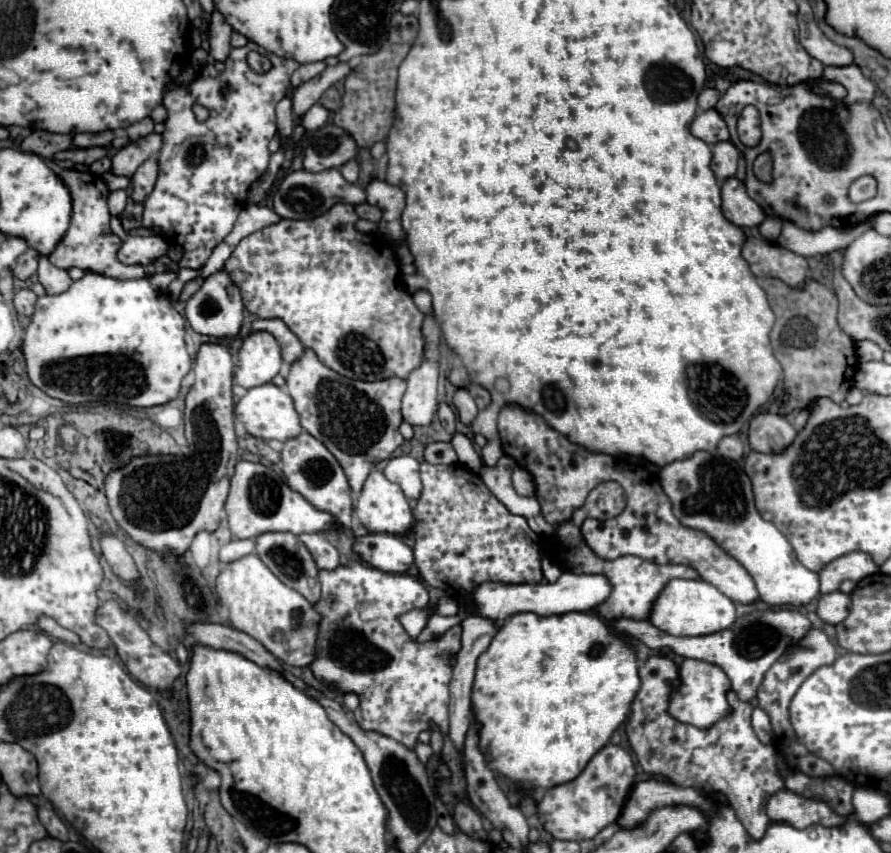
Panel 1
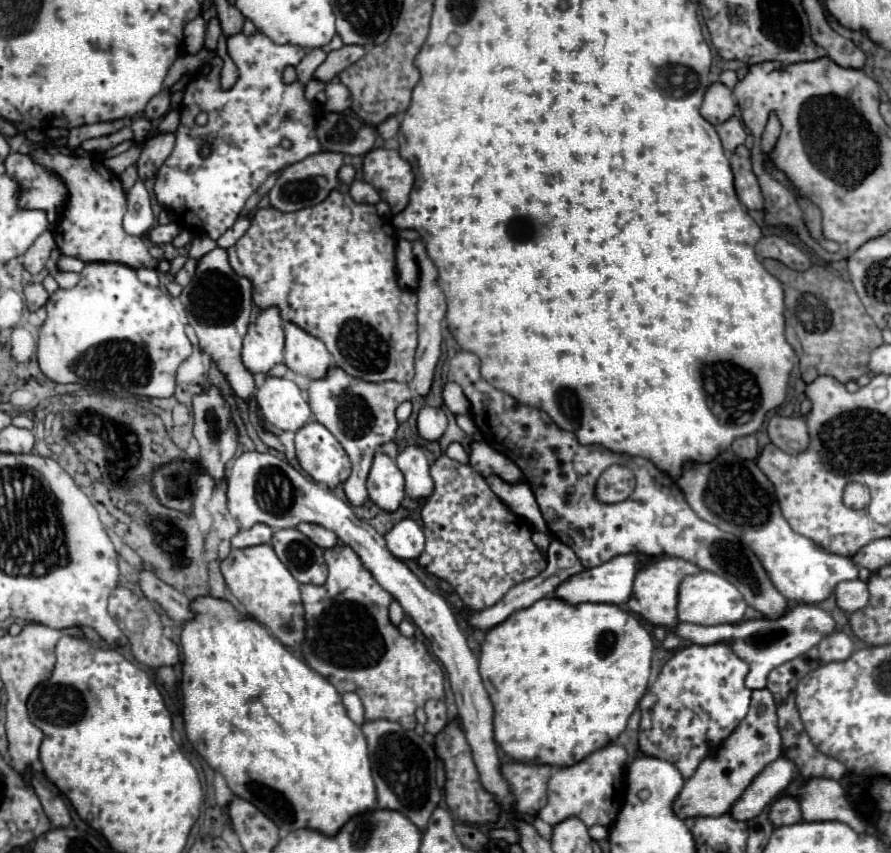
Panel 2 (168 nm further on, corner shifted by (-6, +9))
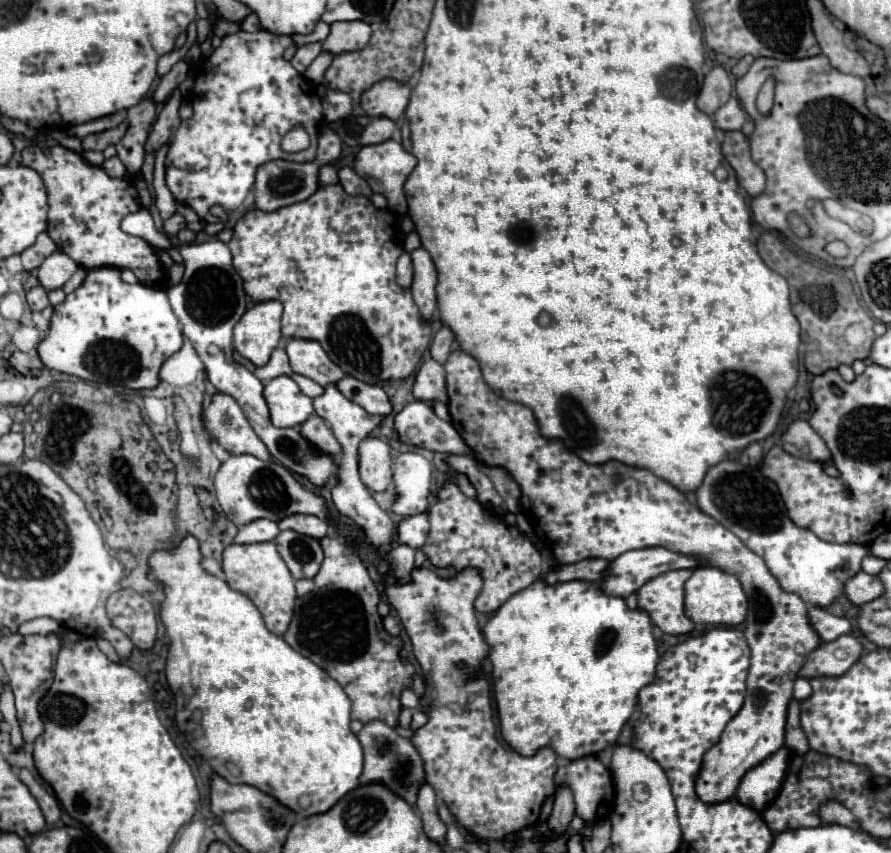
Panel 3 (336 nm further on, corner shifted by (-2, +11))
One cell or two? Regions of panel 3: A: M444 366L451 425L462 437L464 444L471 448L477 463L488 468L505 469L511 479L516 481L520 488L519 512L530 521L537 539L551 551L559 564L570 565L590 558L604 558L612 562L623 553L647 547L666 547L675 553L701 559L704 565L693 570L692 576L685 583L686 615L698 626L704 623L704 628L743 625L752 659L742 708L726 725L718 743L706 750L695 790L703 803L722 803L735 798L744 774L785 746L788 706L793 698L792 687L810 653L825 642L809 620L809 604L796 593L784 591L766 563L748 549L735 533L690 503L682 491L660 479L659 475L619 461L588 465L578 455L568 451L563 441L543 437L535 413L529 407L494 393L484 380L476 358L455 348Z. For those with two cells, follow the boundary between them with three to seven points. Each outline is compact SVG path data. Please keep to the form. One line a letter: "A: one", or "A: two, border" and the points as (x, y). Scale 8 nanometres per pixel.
A: two, border (704, 565), (717, 566), (739, 580), (748, 600), (743, 625)

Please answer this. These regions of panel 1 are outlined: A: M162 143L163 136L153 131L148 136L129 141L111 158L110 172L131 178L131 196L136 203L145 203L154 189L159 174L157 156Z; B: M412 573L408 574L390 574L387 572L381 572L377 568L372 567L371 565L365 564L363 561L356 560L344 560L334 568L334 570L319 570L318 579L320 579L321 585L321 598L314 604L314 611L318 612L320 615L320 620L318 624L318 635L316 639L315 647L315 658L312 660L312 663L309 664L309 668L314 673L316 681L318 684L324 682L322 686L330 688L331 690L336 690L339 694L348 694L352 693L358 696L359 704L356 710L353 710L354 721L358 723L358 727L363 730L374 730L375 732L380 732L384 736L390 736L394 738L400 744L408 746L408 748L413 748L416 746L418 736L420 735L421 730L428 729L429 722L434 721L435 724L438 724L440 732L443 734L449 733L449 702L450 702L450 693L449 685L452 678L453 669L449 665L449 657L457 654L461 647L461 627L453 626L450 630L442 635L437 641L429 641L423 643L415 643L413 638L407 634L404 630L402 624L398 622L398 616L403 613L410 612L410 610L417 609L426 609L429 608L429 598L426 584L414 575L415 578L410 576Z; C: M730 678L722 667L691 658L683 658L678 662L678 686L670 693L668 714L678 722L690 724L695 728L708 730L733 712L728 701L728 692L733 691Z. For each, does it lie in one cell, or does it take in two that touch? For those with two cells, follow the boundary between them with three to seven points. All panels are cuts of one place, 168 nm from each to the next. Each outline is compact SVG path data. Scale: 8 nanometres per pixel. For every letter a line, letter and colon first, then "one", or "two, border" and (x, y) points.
A: two, border (156, 157), (148, 157), (131, 177)
B: one
C: one

